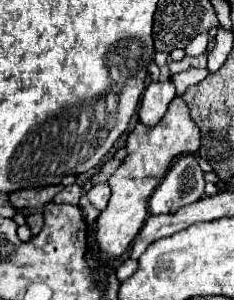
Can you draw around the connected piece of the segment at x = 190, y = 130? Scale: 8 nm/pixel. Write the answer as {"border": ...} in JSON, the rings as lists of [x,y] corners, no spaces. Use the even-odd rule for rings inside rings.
{"border":[[[175,96],[171,100],[171,106],[167,108],[165,116],[155,124],[147,126],[139,122],[135,130],[127,136],[127,158],[121,162],[121,166],[115,170],[115,174],[109,178],[109,186],[113,190],[111,200],[107,208],[97,218],[97,230],[95,240],[101,248],[101,260],[109,262],[111,258],[121,256],[131,246],[133,238],[143,228],[147,216],[149,216],[149,198],[155,192],[155,188],[165,178],[171,162],[177,156],[183,154],[195,154],[199,150],[199,128],[195,126],[195,120],[189,114],[187,104],[181,96]]]}

